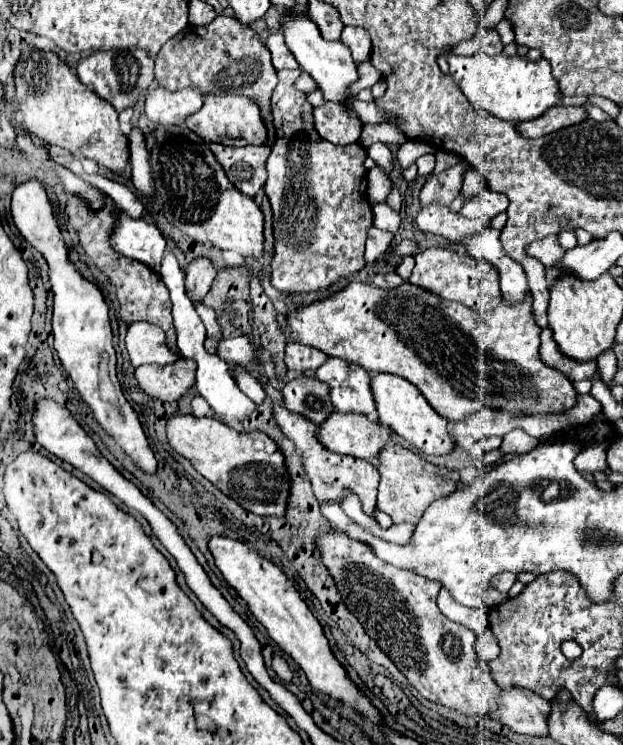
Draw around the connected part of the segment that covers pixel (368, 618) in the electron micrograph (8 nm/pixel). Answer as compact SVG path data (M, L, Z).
M335 527L319 535L315 539L315 547L321 553L321 563L329 569L331 577L335 579L337 591L347 609L359 619L367 635L377 641L381 651L397 665L397 669L425 699L457 709L465 715L485 717L491 711L491 703L497 699L497 685L491 677L489 665L485 665L477 657L475 651L477 633L465 625L453 623L439 611L437 593L441 589L441 583L423 579L423 575L415 575L415 571L401 571L399 567L383 563L367 543L351 539L349 535L345 535Z

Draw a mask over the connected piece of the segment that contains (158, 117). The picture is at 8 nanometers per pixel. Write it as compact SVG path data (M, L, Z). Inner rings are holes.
M157 87L145 99L145 115L155 125L183 125L187 115L193 115L199 107L203 107L203 97L195 89L167 91Z

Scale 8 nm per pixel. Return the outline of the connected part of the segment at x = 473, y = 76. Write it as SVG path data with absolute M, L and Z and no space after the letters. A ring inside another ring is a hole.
M477 51L471 57L449 55L447 61L449 61L449 75L467 95L467 99L471 99L475 107L485 109L503 121L515 125L531 121L541 117L547 109L561 103L563 95L559 91L559 83L555 83L555 77L551 75L551 65L547 63L547 59L529 61L519 55L489 57Z

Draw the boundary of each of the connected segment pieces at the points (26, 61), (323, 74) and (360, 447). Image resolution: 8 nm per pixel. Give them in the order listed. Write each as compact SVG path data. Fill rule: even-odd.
M33 45L23 49L15 67L15 101L23 113L25 127L45 143L59 145L77 157L95 159L101 167L117 173L125 169L129 143L121 133L115 107L83 85L57 53Z
M281 7L279 13L281 13L281 27L283 27L285 43L291 49L291 53L295 55L301 69L307 71L315 79L317 87L323 91L327 101L347 105L347 101L353 97L347 87L349 87L349 83L353 83L357 79L357 67L351 59L349 49L343 43L331 43L331 41L323 39L323 35L319 35L319 27L315 27L315 21L311 17L291 13L287 7Z
M335 411L321 423L319 441L333 453L359 459L373 459L387 445L391 431L381 423L373 423L359 413Z

